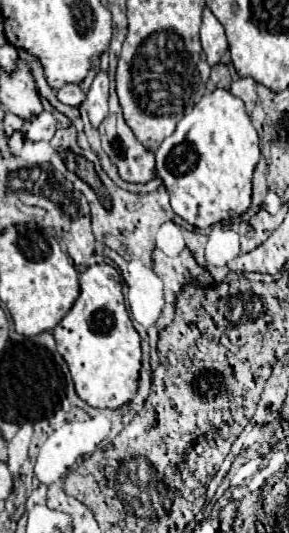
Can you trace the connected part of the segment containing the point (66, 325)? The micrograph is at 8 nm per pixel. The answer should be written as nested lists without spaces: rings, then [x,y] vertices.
[[[95,263],[87,267],[79,275],[79,297],[69,309],[69,313],[59,321],[59,325],[53,329],[57,351],[67,361],[67,367],[71,371],[75,391],[77,395],[89,403],[91,407],[109,407],[115,409],[119,405],[129,403],[135,397],[137,391],[137,379],[139,379],[139,367],[141,367],[141,345],[139,345],[139,333],[135,331],[131,317],[125,309],[123,293],[121,293],[121,275],[115,267],[107,263]]]

